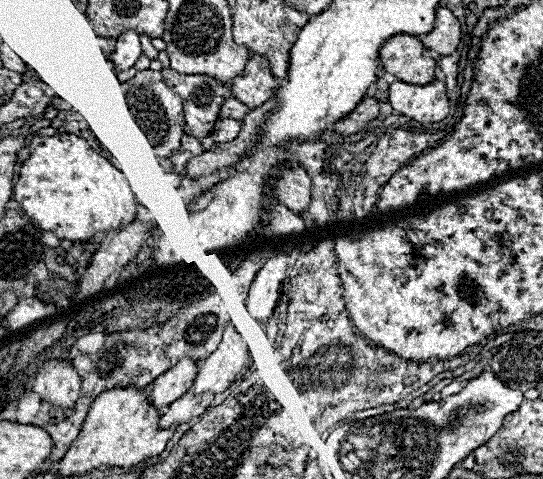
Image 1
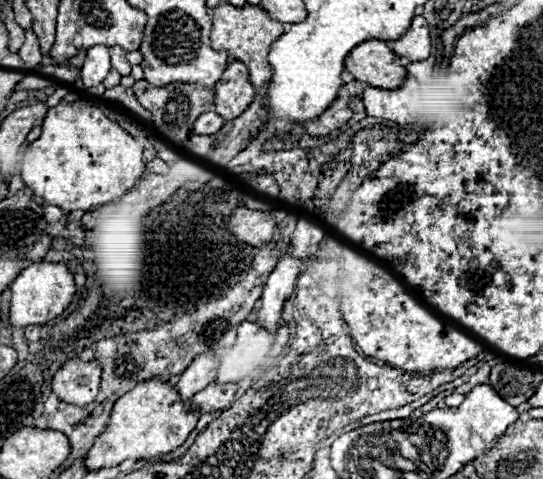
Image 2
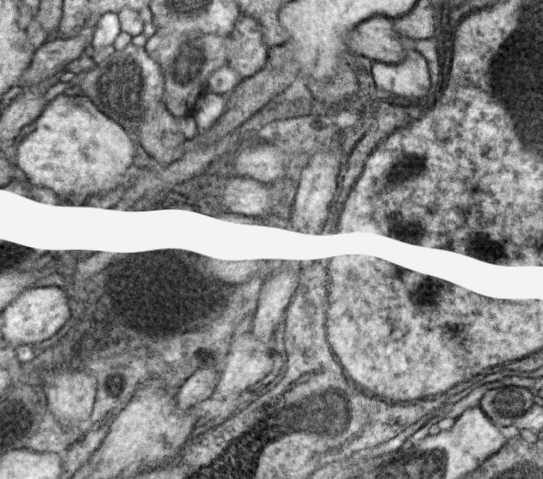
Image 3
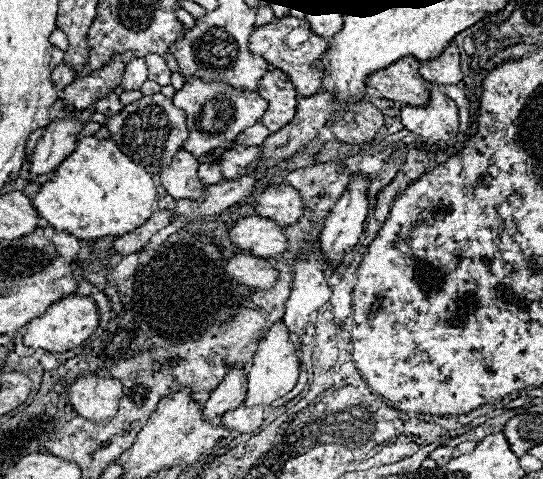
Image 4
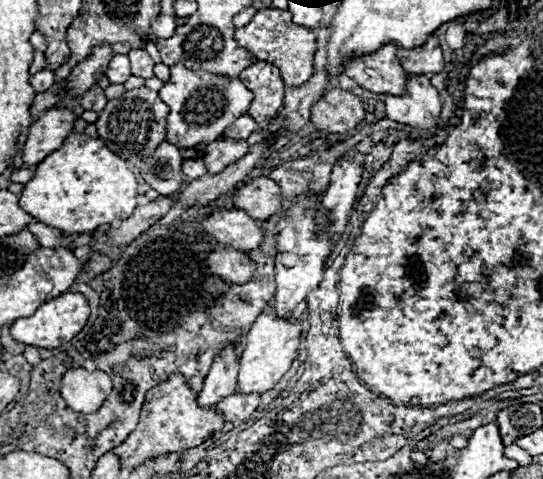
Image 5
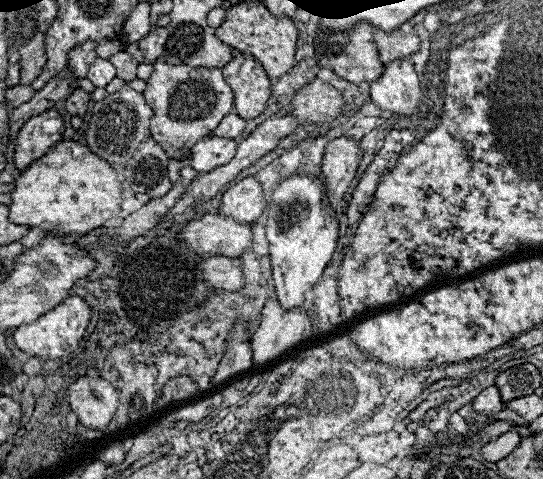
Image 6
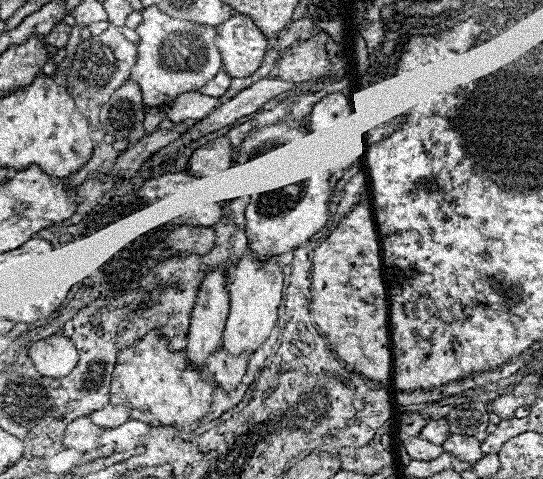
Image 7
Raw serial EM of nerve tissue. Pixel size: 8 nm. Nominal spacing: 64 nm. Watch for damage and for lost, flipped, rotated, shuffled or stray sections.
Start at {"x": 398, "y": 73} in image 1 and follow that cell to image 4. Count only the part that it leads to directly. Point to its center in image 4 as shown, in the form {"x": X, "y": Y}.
{"x": 402, "y": 83}

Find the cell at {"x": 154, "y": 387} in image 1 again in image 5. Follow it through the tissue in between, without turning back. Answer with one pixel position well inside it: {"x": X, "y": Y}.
{"x": 221, "y": 382}

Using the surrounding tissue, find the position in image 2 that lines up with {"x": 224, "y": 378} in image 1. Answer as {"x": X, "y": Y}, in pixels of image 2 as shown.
{"x": 242, "y": 377}

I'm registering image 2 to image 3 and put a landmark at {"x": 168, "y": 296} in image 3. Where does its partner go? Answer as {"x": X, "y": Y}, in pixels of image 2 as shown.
{"x": 179, "y": 258}

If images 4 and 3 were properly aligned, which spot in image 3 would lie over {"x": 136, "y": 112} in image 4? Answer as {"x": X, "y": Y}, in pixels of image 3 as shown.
{"x": 108, "y": 67}

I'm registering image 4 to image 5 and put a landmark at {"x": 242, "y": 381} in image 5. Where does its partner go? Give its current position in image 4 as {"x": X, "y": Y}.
{"x": 253, "y": 387}

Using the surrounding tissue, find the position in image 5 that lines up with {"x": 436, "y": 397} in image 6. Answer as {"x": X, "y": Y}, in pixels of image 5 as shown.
{"x": 439, "y": 431}

